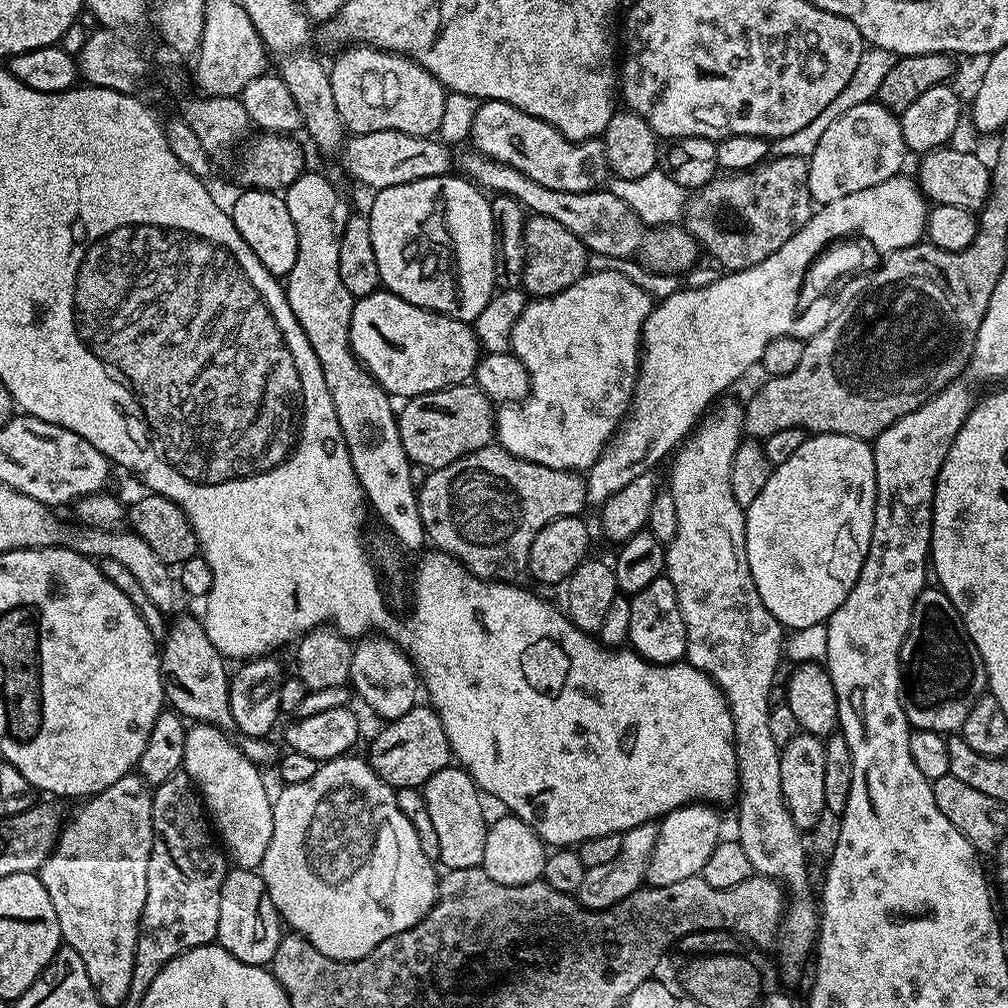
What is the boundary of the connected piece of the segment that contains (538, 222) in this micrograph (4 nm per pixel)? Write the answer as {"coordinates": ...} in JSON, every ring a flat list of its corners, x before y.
{"coordinates":[[529,215,524,222,524,278,522,281,523,291,529,292,529,297,553,296,578,282,589,271,590,253,588,247,579,240,562,222,554,222,554,218,545,216]]}

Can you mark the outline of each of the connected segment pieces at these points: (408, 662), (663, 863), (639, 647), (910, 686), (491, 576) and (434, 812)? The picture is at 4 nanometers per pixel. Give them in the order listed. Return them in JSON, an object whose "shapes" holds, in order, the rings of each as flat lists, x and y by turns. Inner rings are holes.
{"shapes":[[[369,634,355,641,348,684,355,695,356,692,360,695,361,702,384,722,402,718,402,714,417,707,416,699,422,696,422,681,412,659,396,641,383,634]],[[693,802,668,812,659,821,659,836,655,840,654,853,645,876,649,887,674,885,675,882,703,873,707,859,713,854,714,846,719,844,722,836,717,812,713,805,706,802]],[[660,575,645,589,631,597,630,630,627,643,633,652,652,664,674,664,685,659,688,650,686,622,678,606,678,594,668,581,667,575]],[[926,586,914,602,910,630,900,648,902,696,909,725,922,732,959,733,974,702,985,695,988,675,966,626,939,586]],[[489,446,471,452,469,456,458,458,454,462,450,462,450,466,442,466,441,468,433,468,427,473,428,476,419,485,416,497,418,498,418,514,422,518,422,526,424,527,425,537,429,541,432,540,437,549,446,554,450,554,462,566,466,566,469,572,474,573,478,578,483,580,502,580,512,582,517,579,519,572,523,573,528,567,528,559,530,558,530,546,534,542,534,538,538,534,538,530,542,530,542,526,546,526,550,522,554,522,563,516,580,516,583,508,588,504,588,485,585,477,580,472,567,472,566,470,554,470,550,466,538,466,529,460,510,454,506,449,499,446]],[[449,766,430,777,422,791,430,822,434,822,434,831,438,833,439,863,445,869,481,867,489,825,484,822,482,793,472,777,459,766]]]}

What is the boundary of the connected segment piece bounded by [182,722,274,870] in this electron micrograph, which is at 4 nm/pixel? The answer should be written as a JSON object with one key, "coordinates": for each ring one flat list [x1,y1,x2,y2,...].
{"coordinates":[[196,722,187,731,182,768,203,797,207,815,222,844,224,839,231,863,237,868,259,869,266,846,270,846,270,834,274,834,273,797,264,789,261,769,242,754,239,743,233,740,232,744,225,729]]}

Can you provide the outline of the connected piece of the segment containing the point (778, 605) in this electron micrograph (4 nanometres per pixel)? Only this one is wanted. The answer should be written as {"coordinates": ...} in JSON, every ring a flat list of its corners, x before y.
{"coordinates":[[821,432,809,435,798,446,798,451,786,462,773,467,766,486,754,498,754,502,746,505,744,521,746,522,746,562,750,562,750,574,754,578,754,586,758,586,758,598,762,598,762,606,774,614,777,622,788,630,797,630,808,626,818,626,828,621,846,602,846,594,854,590,854,582,858,582,858,574,862,570,862,562,866,562,866,554,870,546,870,534,874,526,874,506,876,505,876,467,874,466,874,454,869,441,850,438,842,434,830,434]]}

